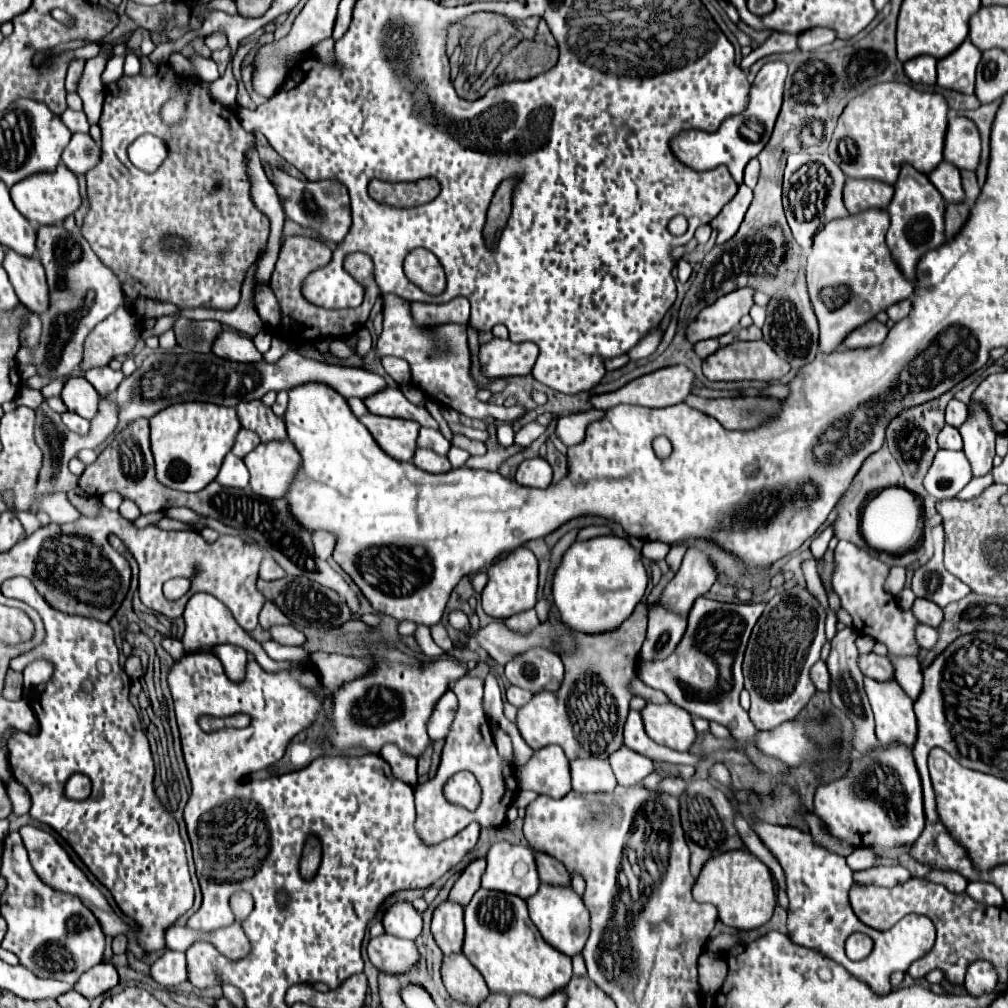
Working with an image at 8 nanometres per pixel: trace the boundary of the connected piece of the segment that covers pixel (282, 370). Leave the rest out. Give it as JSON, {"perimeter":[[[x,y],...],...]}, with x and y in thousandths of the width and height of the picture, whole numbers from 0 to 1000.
{"perimeter":[[[156,348],[142,356],[140,364],[124,374],[120,382],[114,386],[114,390],[106,392],[104,396],[110,396],[118,404],[118,420],[128,422],[134,416],[148,416],[160,406],[172,402],[172,400],[184,400],[184,398],[207,398],[213,402],[231,404],[237,398],[249,398],[259,396],[265,388],[287,388],[293,382],[299,382],[301,378],[324,378],[330,386],[340,390],[342,394],[356,394],[364,396],[366,392],[372,392],[384,384],[384,378],[364,366],[352,366],[352,364],[340,364],[340,362],[326,362],[320,358],[305,356],[295,348],[285,348],[275,360],[255,358],[255,360],[233,360],[219,356],[211,350],[168,350],[168,348]]]}

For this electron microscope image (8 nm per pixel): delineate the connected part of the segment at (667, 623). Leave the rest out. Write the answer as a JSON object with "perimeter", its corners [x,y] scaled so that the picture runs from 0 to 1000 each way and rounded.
{"perimeter":[[[648,600],[644,604],[644,622],[636,644],[636,654],[658,654],[666,650],[670,640],[676,636],[680,622],[680,610],[664,606],[658,600]]]}

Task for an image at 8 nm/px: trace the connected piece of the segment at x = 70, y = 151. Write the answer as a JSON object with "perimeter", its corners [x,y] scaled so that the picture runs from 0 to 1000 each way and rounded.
{"perimeter":[[[74,132],[70,136],[66,148],[63,150],[63,162],[74,174],[82,174],[88,168],[92,168],[92,164],[96,164],[98,158],[100,158],[98,146],[90,138],[90,134],[84,134],[84,132]]]}

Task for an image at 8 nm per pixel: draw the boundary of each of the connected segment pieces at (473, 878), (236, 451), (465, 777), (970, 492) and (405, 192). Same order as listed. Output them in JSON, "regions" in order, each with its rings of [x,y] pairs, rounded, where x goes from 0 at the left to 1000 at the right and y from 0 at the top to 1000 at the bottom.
{"regions":[[[[477,850],[477,852],[471,852],[467,854],[461,864],[457,866],[457,870],[453,872],[453,876],[449,878],[447,886],[445,886],[445,894],[461,900],[465,898],[467,890],[471,888],[471,884],[477,880],[477,870],[481,866],[481,860],[483,860],[483,854]]],[[[239,426],[237,432],[235,432],[235,436],[233,436],[233,441],[231,441],[229,449],[241,455],[241,453],[243,453],[245,449],[249,449],[257,439],[259,439],[259,438],[257,438],[257,434],[255,434],[253,430],[249,430],[249,428],[245,428],[245,426]]],[[[456,765],[441,778],[441,791],[469,806],[477,794],[477,781],[467,766]]],[[[983,468],[975,473],[965,474],[948,492],[951,495],[963,495],[971,492],[974,486],[986,479]]],[[[422,176],[412,182],[387,182],[370,178],[365,190],[376,201],[386,201],[392,205],[412,205],[428,199],[436,191],[436,180],[432,176]]]]}

